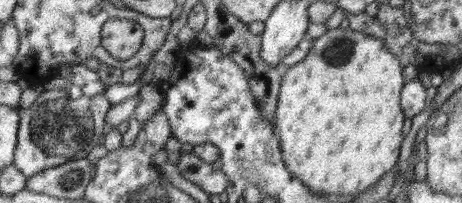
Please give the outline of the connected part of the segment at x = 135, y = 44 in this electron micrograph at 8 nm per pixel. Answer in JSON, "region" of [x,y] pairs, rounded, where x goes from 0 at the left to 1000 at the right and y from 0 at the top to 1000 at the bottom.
{"region":[[[245,89],[223,118],[219,217],[236,271],[258,296],[286,291],[303,256],[310,207],[310,138],[288,99]]]}

